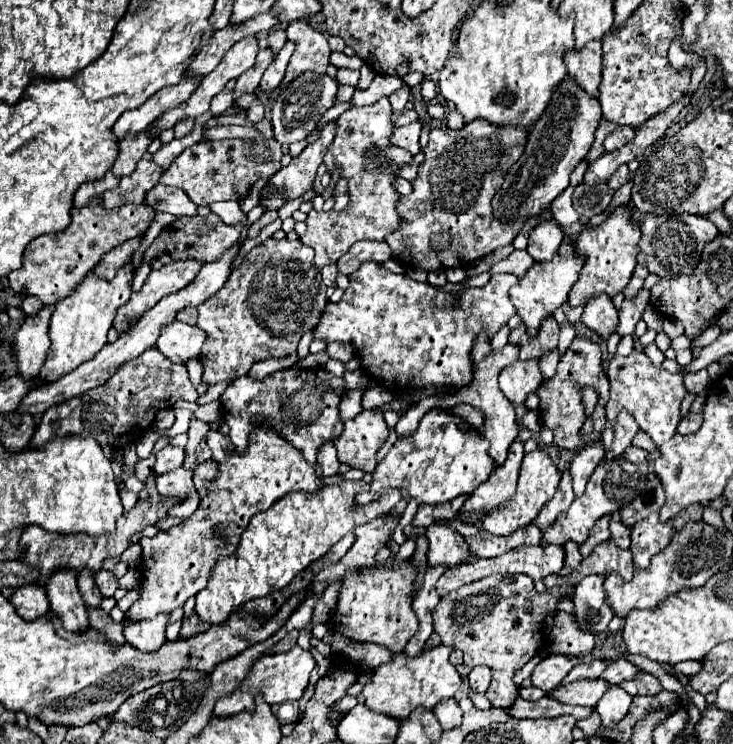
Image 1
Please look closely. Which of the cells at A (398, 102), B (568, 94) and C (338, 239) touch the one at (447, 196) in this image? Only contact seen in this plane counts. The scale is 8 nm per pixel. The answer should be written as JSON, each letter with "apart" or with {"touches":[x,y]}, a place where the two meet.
{"A":"apart","B":{"touches":[503,181]},"C":{"touches":[398,218]}}

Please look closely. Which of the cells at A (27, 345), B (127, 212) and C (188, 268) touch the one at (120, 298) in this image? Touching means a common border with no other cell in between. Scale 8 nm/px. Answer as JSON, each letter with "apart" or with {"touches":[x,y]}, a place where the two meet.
{"A":{"touches":[50,341]},"B":{"touches":[73,287]},"C":{"touches":[120,307]}}

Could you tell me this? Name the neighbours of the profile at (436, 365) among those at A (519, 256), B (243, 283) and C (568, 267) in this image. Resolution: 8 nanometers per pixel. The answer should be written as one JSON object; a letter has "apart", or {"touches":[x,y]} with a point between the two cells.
{"A":{"touches":[505,273]},"B":{"touches":[320,317]},"C":{"touches":[510,298]}}

